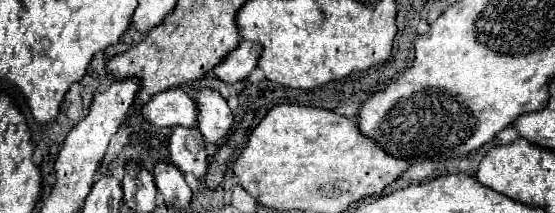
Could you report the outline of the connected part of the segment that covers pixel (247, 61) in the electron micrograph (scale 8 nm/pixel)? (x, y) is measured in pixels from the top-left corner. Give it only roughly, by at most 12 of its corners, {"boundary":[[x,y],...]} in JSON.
{"boundary":[[240,41],[212,71],[238,83],[256,67],[262,47]]}

